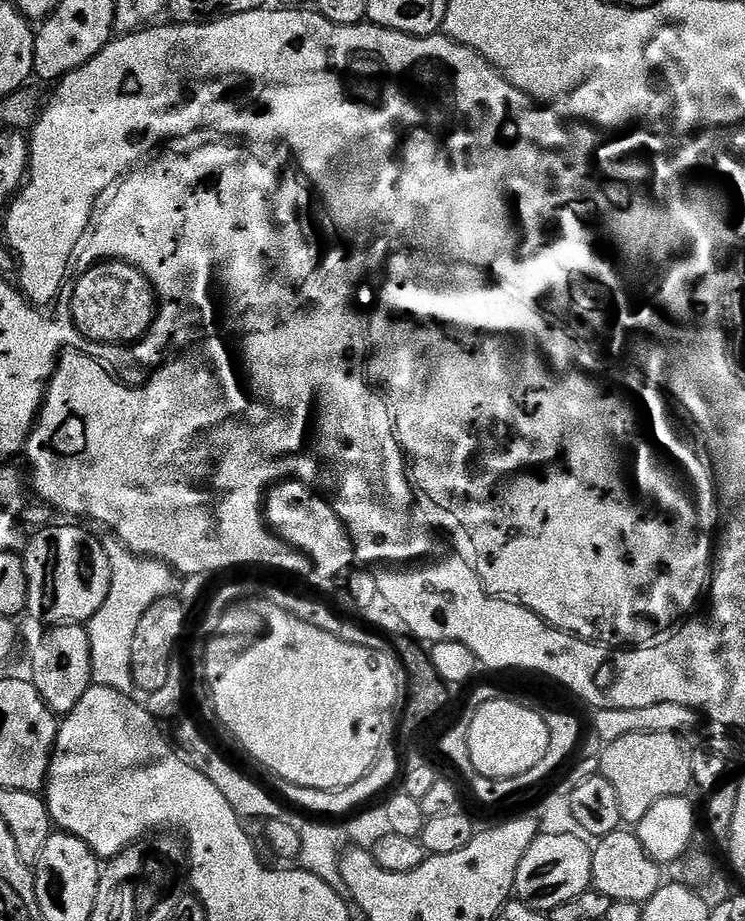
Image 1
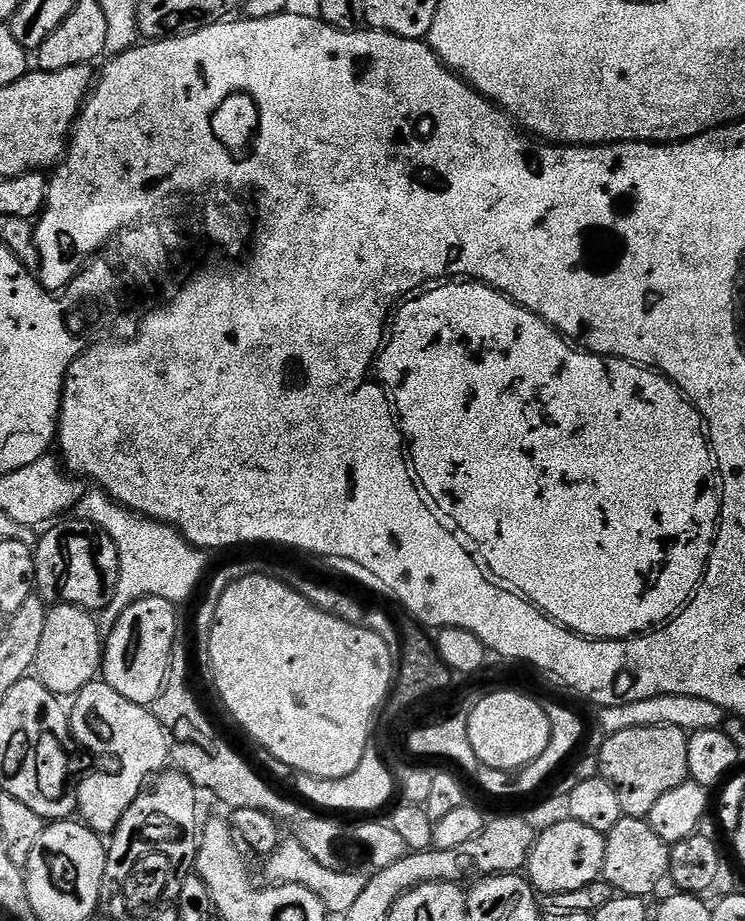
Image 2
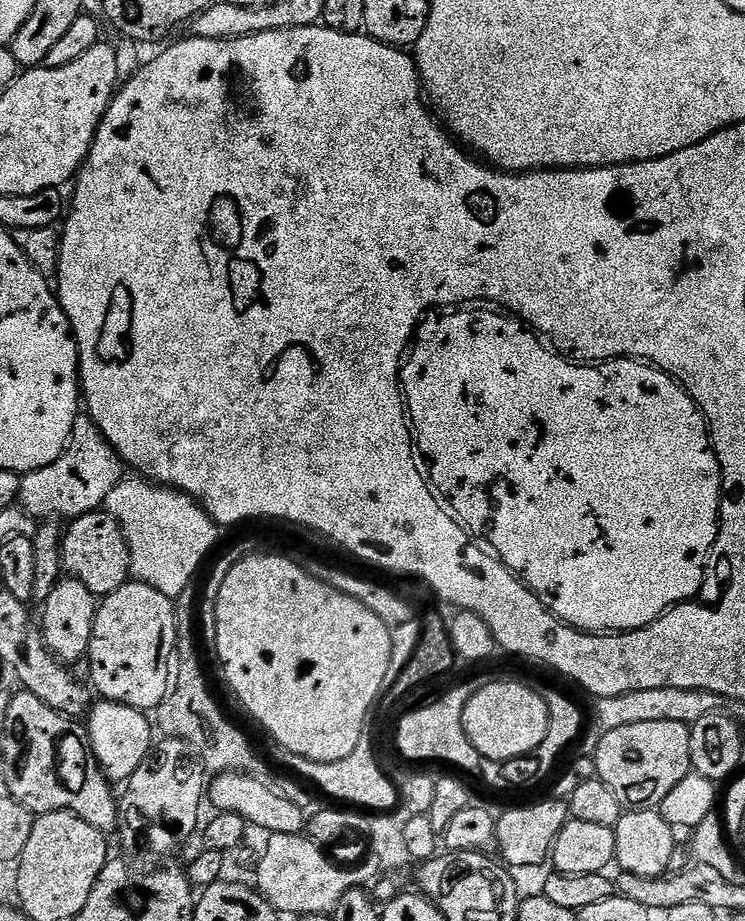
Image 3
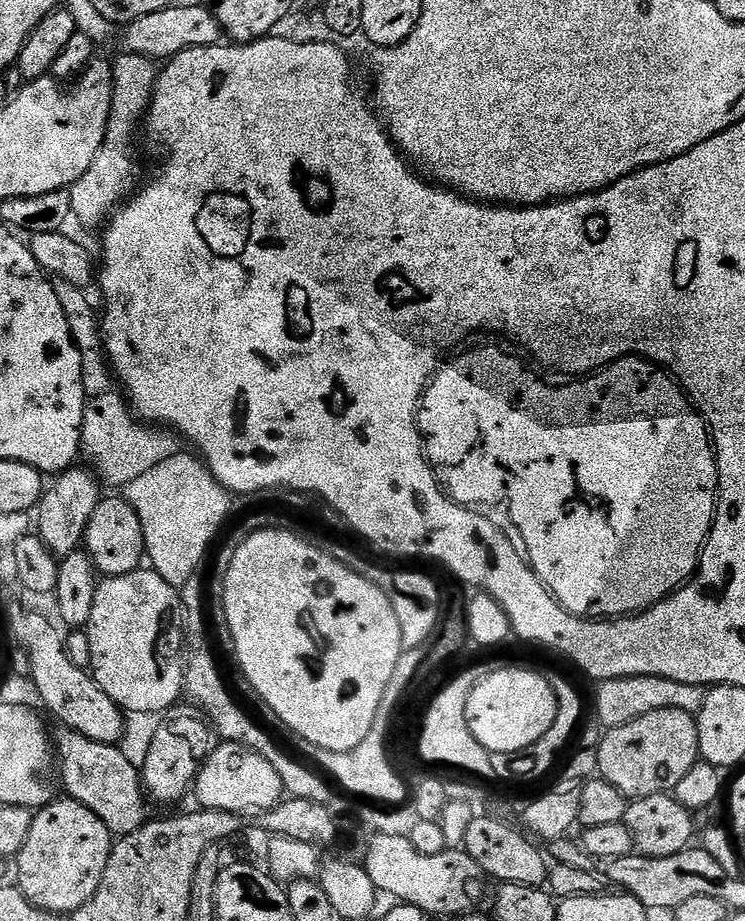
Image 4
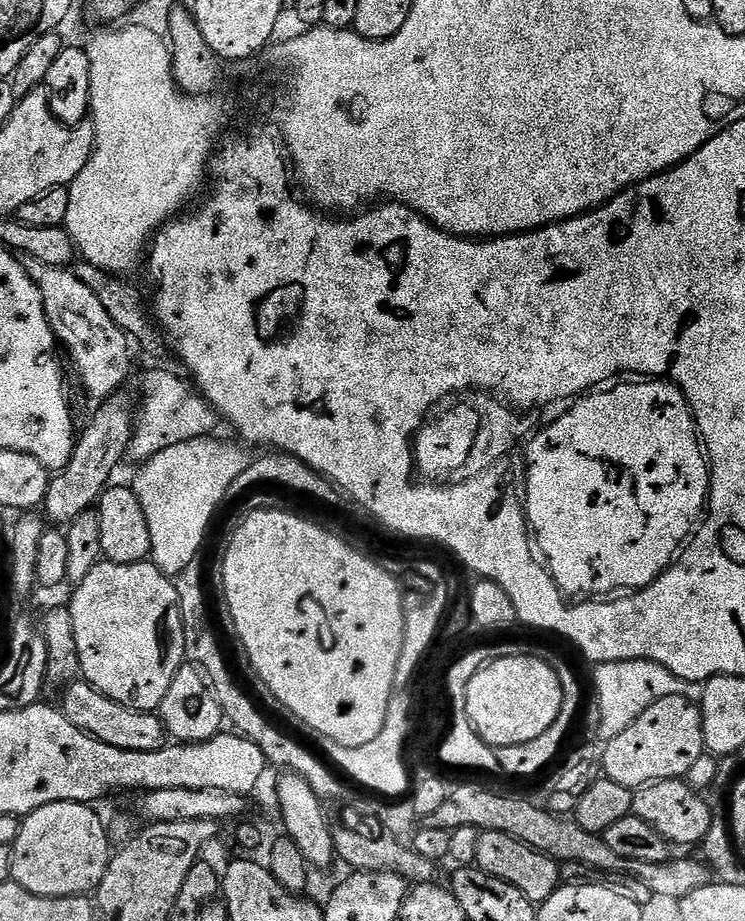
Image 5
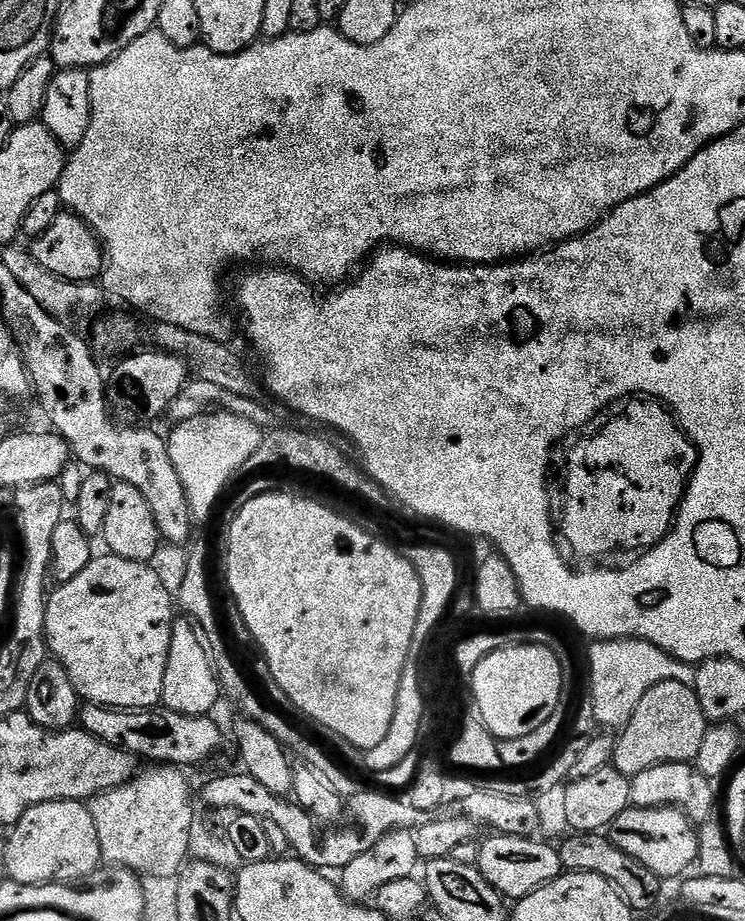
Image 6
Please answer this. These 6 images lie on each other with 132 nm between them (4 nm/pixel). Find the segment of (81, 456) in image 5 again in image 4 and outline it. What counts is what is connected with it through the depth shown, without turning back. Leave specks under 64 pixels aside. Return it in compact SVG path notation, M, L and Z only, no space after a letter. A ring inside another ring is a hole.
M73 466L66 472L61 472L56 480L47 485L43 496L40 497L38 507L35 509L36 520L35 535L58 558L69 556L77 551L84 543L84 535L90 522L90 514L99 506L102 499L102 484L87 467Z

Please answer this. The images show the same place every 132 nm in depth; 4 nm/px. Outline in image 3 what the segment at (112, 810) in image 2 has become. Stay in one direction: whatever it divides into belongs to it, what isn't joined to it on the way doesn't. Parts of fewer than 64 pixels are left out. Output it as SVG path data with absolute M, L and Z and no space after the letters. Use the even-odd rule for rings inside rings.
M103 698L97 699L97 701L97 704L95 701L91 705L90 711L86 716L86 721L88 720L86 736L90 741L92 755L99 762L100 768L109 781L117 782L116 780L121 780L121 782L127 782L134 772L149 759L150 753L153 751L153 721L149 717L148 721L144 717L147 715L141 709L131 708L125 704L119 704L113 700Z

